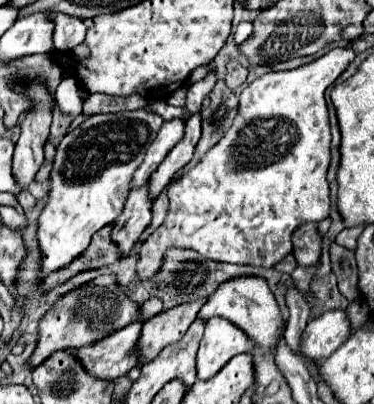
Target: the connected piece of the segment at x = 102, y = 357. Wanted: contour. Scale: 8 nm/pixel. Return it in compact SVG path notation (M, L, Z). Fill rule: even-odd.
M134 321L126 325L120 331L110 333L110 337L104 337L102 341L96 341L94 345L86 345L80 349L68 349L78 357L80 365L94 377L112 381L120 375L126 375L132 367L136 367L136 355L132 353L138 337L140 337L142 323Z

